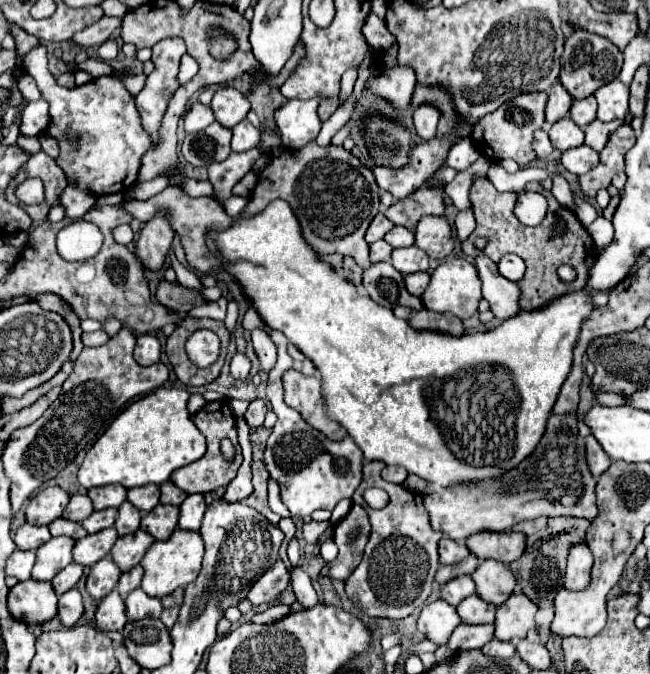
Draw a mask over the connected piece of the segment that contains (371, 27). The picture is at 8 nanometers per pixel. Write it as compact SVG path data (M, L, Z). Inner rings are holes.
M373 11L367 15L367 21L365 21L361 31L363 31L367 43L377 49L377 53L383 53L395 41L395 37L387 31L385 23Z

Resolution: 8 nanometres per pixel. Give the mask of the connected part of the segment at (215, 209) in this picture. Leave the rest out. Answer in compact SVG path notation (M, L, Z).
M167 187L165 191L161 191L159 195L147 199L147 201L127 201L121 205L121 209L125 209L133 219L137 219L141 223L149 221L161 207L167 209L171 215L171 225L177 231L177 235L181 237L181 245L185 249L185 257L187 257L189 267L193 267L201 273L219 271L221 263L217 263L217 259L213 259L213 253L209 251L205 239L207 239L209 231L223 231L225 227L229 227L229 223L233 223L233 219L229 219L229 215L223 211L221 203L213 197L193 199L193 197L187 197L179 187Z

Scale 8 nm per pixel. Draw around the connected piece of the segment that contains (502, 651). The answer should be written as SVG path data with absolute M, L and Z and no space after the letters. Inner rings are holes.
M493 639L481 651L485 655L491 655L491 657L511 657L515 653L515 645L513 643L501 643L501 641Z

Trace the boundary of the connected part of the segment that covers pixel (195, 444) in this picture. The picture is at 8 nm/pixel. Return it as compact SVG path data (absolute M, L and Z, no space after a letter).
M159 387L131 403L87 451L85 461L79 467L79 483L85 489L111 483L121 483L127 489L147 483L161 485L175 469L203 457L205 437L187 411L189 397L191 393L187 389Z

